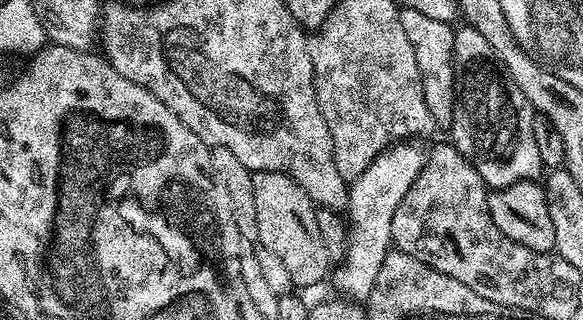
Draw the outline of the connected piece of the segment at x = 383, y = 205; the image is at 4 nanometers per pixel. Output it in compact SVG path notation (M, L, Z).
M401 141L392 144L385 149L357 179L351 180L348 188L348 205L346 208L346 230L348 232L348 242L346 244L346 254L335 268L334 279L336 275L336 287L341 296L347 297L352 301L367 301L370 293L374 289L374 281L378 281L378 269L382 269L382 261L386 258L392 242L392 222L394 221L394 209L402 205L402 197L406 197L406 192L410 190L410 185L422 173L424 160L426 158L425 148L420 148L421 144L416 141Z

